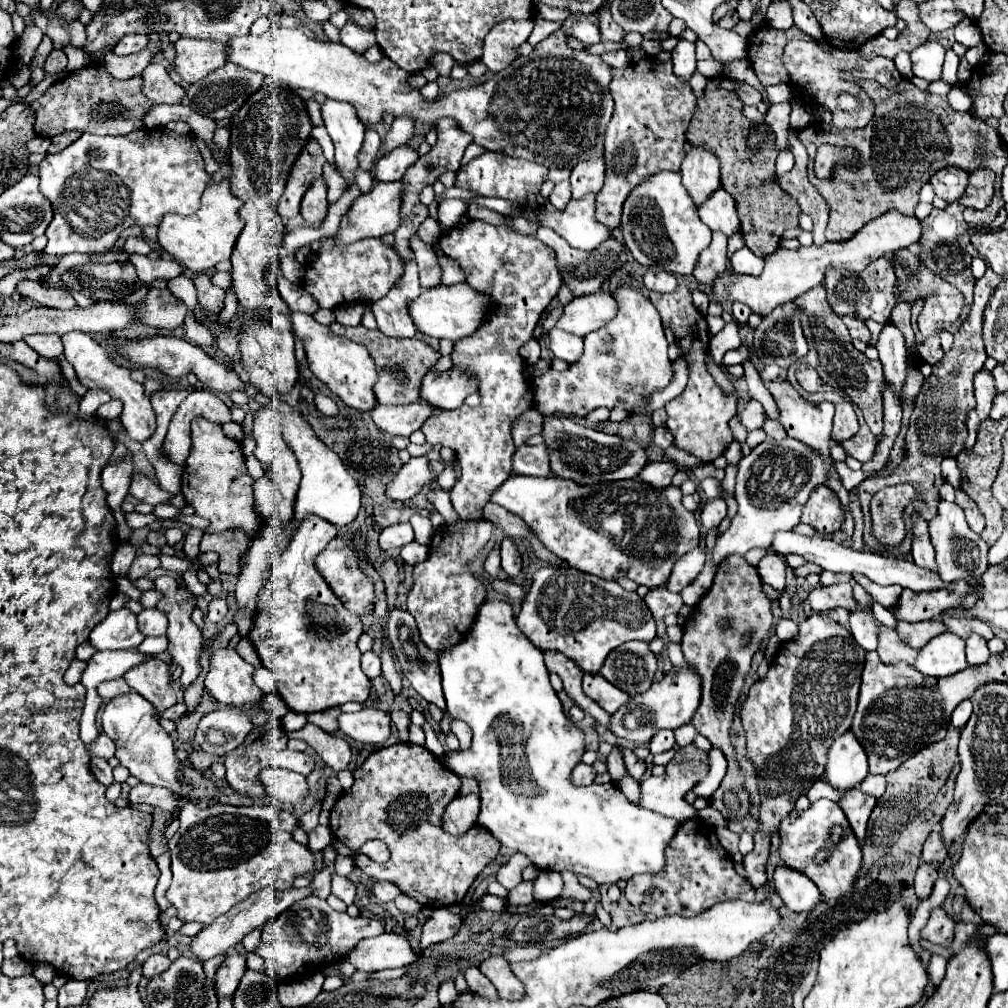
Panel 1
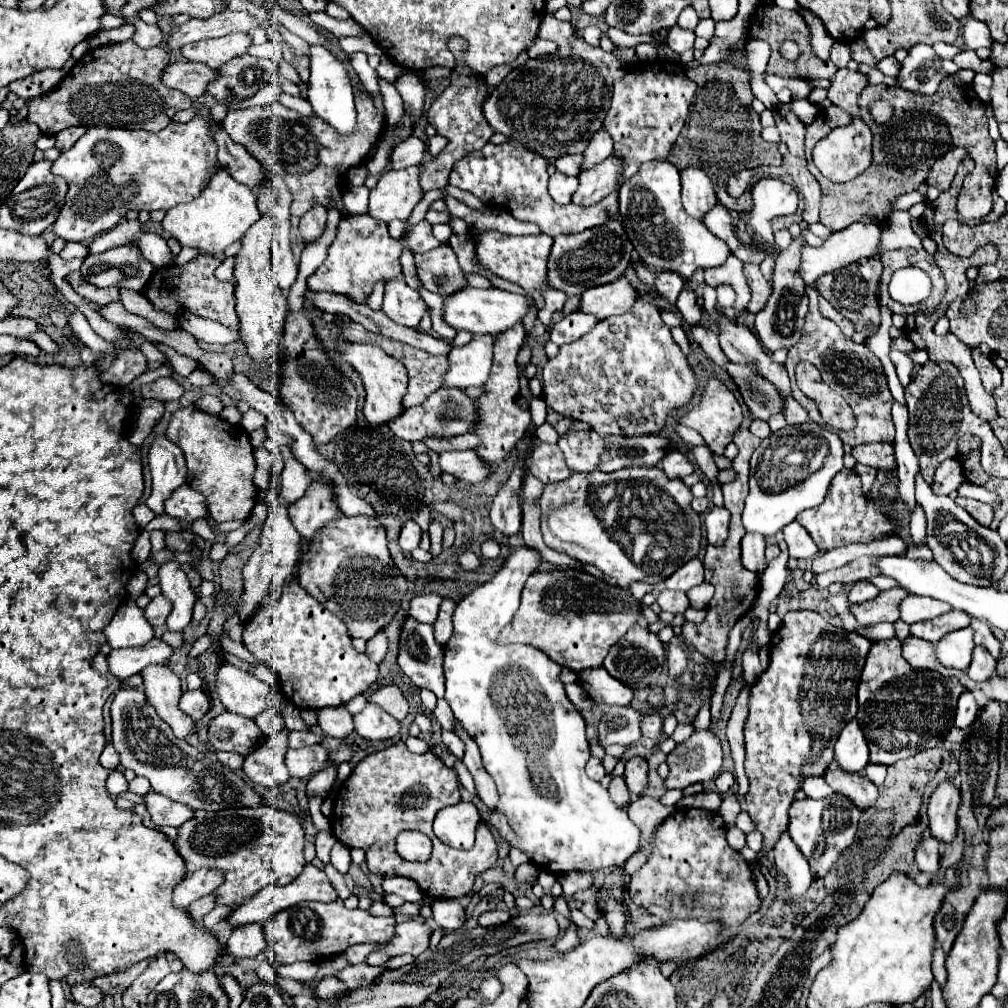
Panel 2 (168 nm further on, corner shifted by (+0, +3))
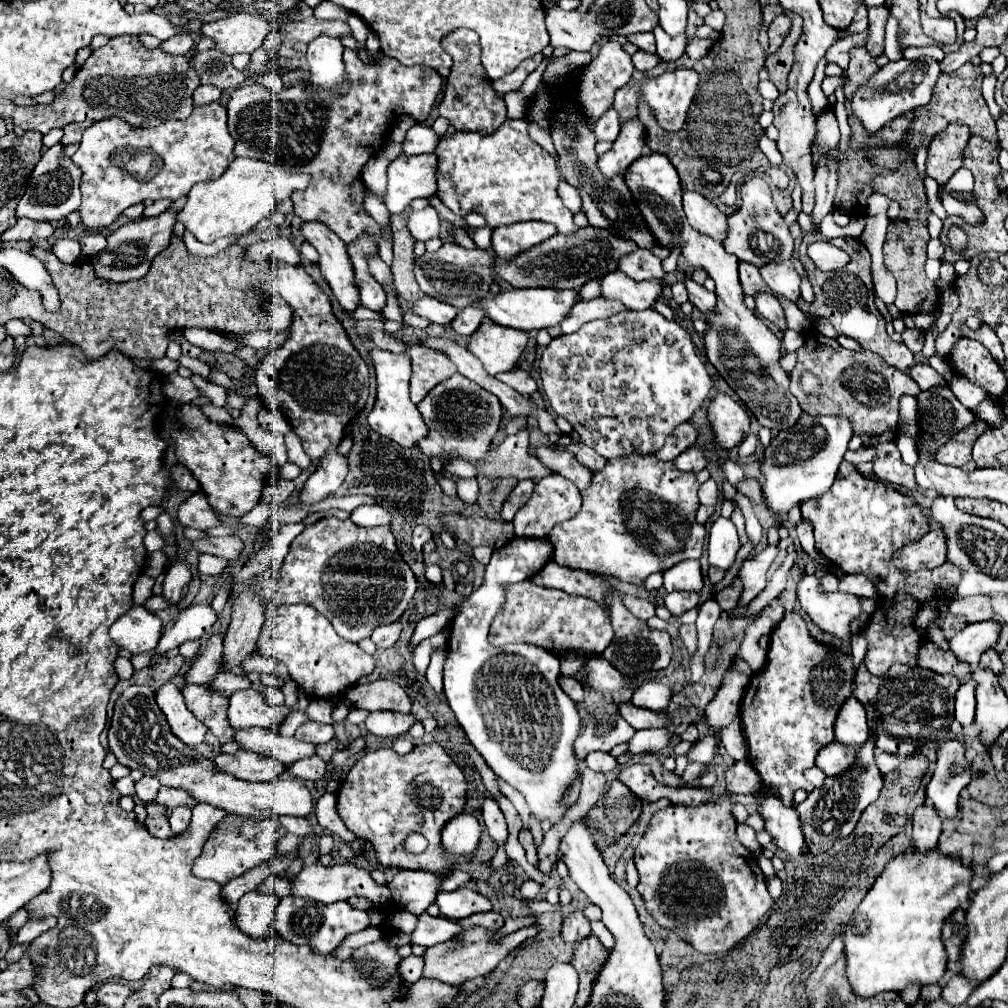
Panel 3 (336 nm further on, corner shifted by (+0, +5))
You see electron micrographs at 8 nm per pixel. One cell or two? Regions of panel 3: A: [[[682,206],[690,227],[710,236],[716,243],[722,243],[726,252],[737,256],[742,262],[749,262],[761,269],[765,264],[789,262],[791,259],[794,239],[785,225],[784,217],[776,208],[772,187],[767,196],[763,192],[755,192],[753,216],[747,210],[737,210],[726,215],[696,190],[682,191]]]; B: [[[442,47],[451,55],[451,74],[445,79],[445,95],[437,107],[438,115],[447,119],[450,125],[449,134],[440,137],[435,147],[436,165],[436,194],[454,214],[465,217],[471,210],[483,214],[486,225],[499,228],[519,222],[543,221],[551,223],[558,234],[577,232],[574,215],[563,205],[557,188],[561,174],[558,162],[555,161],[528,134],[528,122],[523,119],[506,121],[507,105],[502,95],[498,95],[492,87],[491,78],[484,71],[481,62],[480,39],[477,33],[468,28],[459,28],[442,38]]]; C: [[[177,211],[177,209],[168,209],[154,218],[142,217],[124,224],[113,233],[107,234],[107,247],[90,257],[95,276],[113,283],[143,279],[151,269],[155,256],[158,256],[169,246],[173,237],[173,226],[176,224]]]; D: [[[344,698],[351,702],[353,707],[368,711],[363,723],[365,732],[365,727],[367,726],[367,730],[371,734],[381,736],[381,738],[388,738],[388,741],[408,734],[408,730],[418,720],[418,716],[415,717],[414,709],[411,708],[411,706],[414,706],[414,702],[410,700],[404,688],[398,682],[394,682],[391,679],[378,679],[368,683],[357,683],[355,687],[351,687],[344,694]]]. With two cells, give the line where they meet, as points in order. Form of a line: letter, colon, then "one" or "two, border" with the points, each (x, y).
A: two, border (728, 215), (727, 232), (722, 242)
B: two, border (506, 121), (487, 134), (471, 131), (451, 131)
C: one
D: two, border (368, 711), (386, 709), (413, 712)

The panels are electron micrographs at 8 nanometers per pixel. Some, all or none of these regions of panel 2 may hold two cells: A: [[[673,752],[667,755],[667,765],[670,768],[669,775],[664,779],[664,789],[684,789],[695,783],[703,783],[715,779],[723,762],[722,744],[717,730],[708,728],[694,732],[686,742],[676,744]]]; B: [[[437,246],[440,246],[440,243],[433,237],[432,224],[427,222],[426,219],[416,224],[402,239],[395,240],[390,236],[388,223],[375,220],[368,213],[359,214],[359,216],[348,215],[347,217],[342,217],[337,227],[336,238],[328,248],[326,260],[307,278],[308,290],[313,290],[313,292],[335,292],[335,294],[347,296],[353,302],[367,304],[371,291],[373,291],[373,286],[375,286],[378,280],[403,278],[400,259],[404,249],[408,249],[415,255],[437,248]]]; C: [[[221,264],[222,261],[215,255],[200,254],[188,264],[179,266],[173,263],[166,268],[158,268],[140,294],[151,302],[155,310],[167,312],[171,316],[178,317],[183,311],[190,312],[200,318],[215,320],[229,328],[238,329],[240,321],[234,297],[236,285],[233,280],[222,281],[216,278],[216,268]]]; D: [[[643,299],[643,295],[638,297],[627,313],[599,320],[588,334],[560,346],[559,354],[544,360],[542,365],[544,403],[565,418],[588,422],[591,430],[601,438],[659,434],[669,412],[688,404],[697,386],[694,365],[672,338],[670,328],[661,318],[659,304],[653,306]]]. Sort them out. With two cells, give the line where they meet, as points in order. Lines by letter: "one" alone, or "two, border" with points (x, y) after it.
A: one
B: one
C: one
D: one

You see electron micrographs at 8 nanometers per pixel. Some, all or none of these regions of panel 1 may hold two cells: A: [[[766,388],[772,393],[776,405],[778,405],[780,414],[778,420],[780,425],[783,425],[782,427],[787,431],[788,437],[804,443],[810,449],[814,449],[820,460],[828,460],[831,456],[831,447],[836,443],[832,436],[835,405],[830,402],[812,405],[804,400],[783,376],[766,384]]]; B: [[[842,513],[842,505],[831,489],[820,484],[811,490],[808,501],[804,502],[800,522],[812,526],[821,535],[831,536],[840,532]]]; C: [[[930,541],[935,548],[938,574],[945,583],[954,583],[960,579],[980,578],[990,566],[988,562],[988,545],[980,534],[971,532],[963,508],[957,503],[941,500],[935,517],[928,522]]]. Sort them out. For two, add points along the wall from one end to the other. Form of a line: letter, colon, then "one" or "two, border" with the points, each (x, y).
A: one
B: one
C: one

